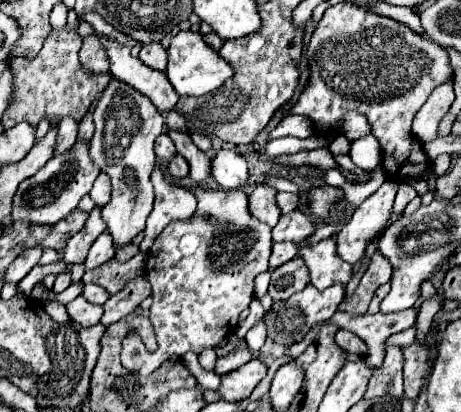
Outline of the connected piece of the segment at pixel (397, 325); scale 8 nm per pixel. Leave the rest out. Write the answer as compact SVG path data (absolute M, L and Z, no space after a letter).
M410 307L406 311L398 313L364 313L364 315L348 315L344 311L336 311L332 315L332 323L336 323L340 329L348 329L356 333L366 345L368 345L368 355L366 361L370 367L380 367L384 361L384 341L392 333L400 333L408 327L416 325L416 307Z

